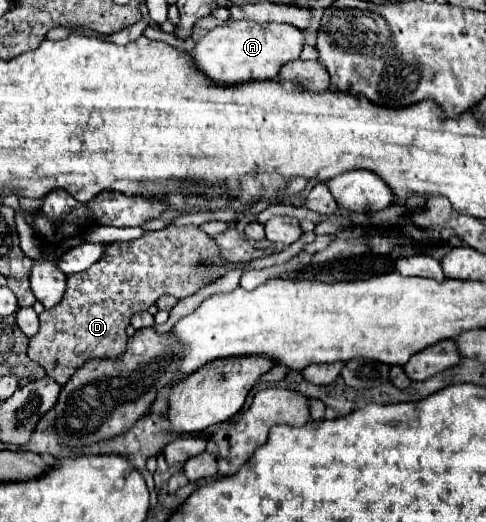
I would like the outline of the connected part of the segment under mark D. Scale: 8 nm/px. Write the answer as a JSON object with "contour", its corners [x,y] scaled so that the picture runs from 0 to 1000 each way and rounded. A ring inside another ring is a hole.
{"contour":[[[348,431],[331,443],[302,443],[290,458],[224,466],[212,492],[175,523],[138,527],[138,554],[130,573],[80,603],[80,638],[64,646],[56,680],[80,695],[105,726],[121,738],[134,738],[150,715],[187,688],[245,688],[261,665],[257,630],[270,619],[270,607],[286,596],[302,596],[327,569],[356,565],[364,573],[401,565],[409,554],[434,546],[467,519],[467,500],[451,485],[451,469],[405,431]]]}

